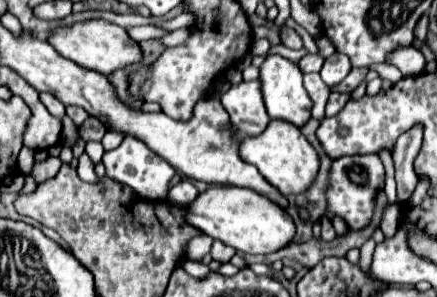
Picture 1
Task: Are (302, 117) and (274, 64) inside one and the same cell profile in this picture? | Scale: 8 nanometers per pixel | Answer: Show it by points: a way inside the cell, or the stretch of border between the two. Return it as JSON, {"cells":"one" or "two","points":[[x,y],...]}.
{"cells":"one","points":[[290,105]]}

